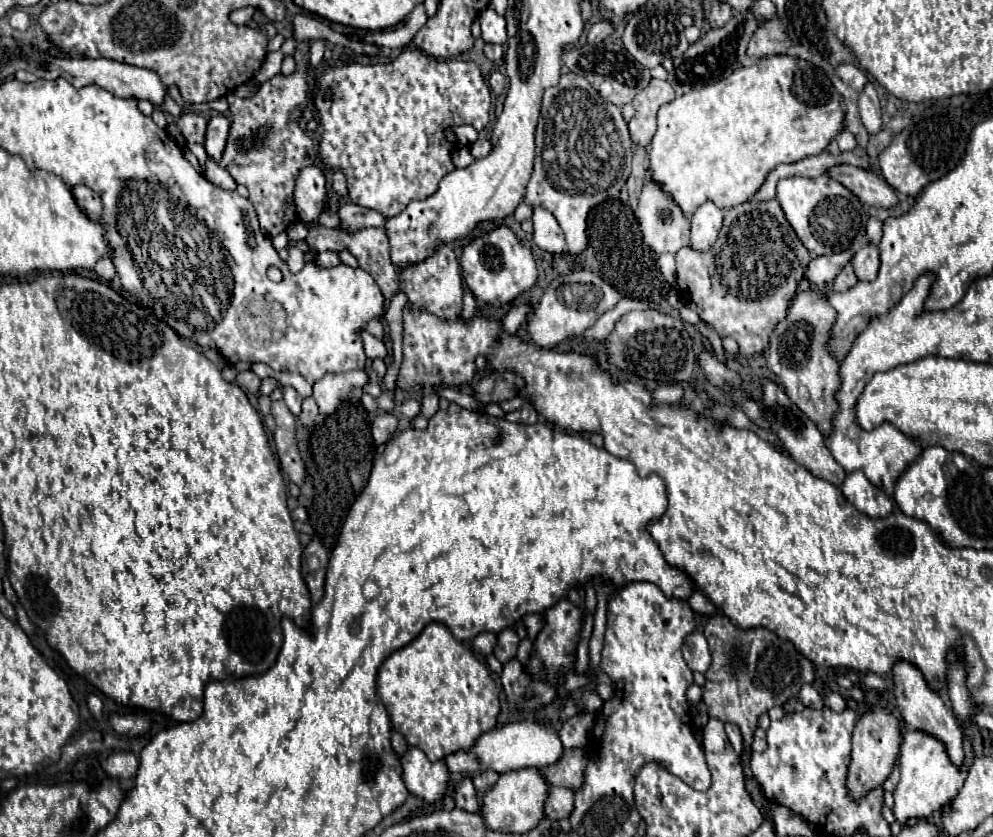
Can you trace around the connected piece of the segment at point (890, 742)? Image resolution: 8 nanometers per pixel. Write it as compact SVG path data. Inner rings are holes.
M874 707L858 719L854 727L854 735L852 735L852 757L850 757L850 765L846 773L846 789L854 801L860 801L866 793L880 787L886 781L898 757L900 739L902 739L900 725L896 717L886 709Z

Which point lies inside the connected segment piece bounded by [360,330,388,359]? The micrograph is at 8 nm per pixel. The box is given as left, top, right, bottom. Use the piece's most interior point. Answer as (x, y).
(374, 349)

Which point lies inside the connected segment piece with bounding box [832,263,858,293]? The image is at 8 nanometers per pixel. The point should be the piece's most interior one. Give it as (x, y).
(846, 280)

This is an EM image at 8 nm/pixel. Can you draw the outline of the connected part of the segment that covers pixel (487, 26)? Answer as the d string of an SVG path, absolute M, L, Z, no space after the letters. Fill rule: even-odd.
M488 7L486 11L482 11L480 23L482 23L482 39L486 43L496 43L496 45L506 43L506 21L494 9Z

